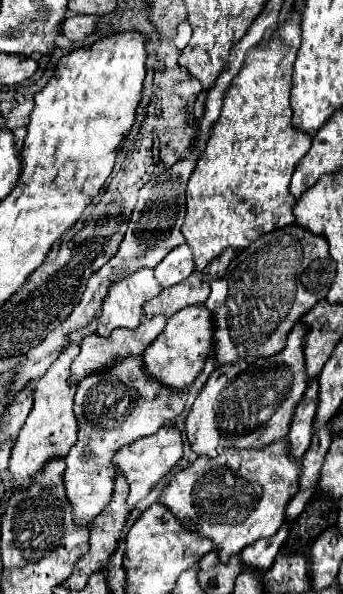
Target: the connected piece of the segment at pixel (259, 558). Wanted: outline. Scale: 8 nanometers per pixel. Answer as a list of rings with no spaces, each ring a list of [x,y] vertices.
[[[285,521],[281,525],[281,529],[277,531],[277,535],[269,537],[269,539],[261,539],[257,543],[251,543],[249,547],[245,547],[241,551],[241,559],[247,567],[261,567],[263,571],[267,571],[273,565],[275,555],[279,553],[281,545],[287,541],[289,535],[289,523]]]

